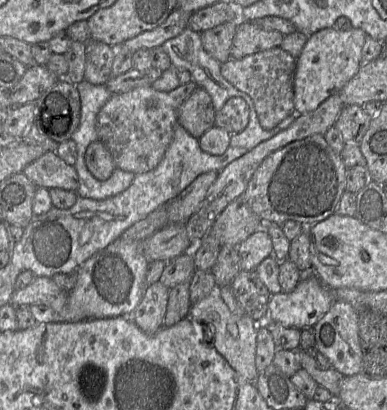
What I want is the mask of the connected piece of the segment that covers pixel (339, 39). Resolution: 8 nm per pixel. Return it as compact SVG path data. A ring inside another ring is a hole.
M326 28L309 36L297 58L294 76L294 105L297 115L315 110L330 96L339 93L362 66L362 48L367 34L359 28L346 31Z

